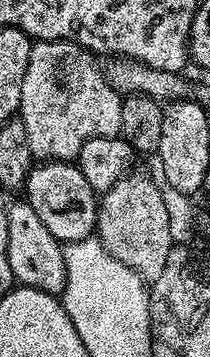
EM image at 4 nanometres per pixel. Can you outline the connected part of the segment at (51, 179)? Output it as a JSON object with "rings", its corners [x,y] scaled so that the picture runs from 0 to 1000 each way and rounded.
{"rings":[[[214,448],[162,462],[119,510],[110,555],[148,571],[148,583],[167,583],[167,605],[205,616],[224,650],[243,650],[276,678],[324,683],[448,664],[471,543],[433,527],[433,515],[414,515],[414,493],[395,493],[395,482],[348,454]]]}

